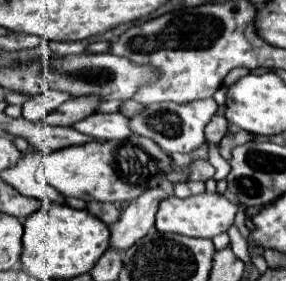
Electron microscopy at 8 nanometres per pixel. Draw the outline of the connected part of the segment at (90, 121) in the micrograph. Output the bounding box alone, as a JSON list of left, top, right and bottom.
[72,113,132,141]

